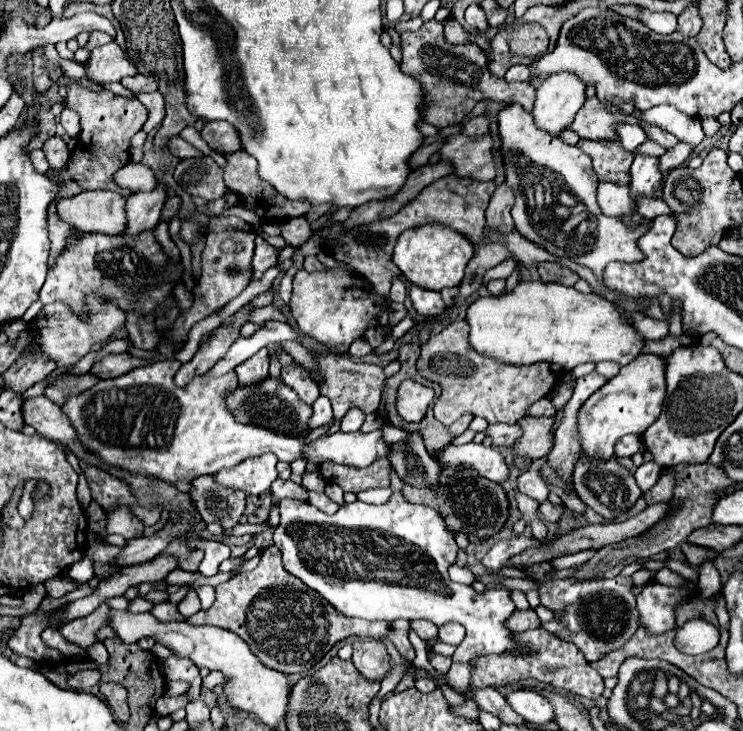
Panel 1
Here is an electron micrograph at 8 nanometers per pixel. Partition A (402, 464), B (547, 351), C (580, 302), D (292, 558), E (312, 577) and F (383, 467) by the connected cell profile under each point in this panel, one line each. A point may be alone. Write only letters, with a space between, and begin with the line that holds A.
A
B C
D E
F

